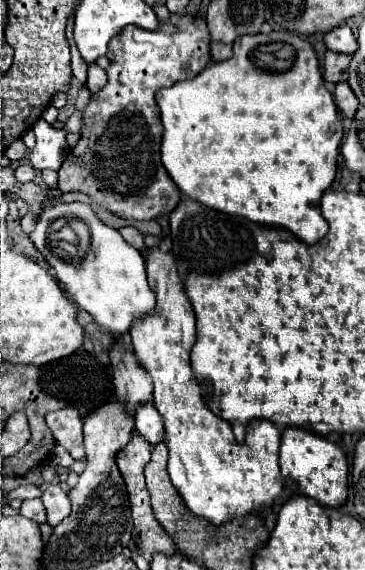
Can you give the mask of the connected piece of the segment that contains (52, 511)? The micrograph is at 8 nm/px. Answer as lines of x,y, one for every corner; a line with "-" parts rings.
52,483
44,493
42,493
42,503
48,513
48,523
56,527
64,517
70,513
70,501
68,495
60,489
58,483

